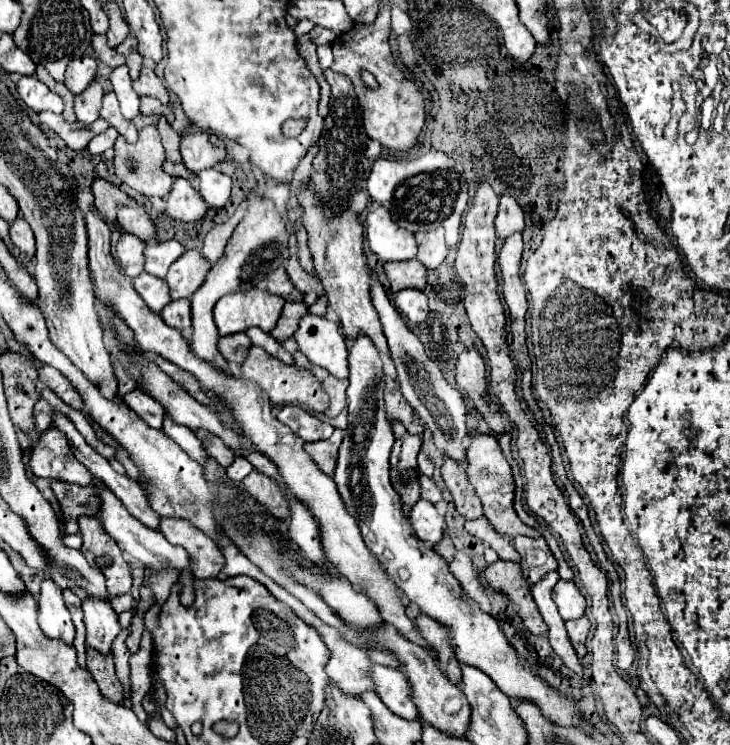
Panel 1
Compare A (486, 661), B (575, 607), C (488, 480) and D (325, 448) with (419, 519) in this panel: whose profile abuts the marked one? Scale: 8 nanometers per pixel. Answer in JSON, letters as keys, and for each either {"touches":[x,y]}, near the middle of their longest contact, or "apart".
{"A":{"touches":[417,535]},"B":"apart","C":"apart","D":"apart"}

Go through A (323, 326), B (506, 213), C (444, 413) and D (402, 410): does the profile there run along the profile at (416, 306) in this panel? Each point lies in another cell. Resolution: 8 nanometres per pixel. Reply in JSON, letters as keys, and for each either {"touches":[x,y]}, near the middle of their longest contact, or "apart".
{"A":"apart","B":"apart","C":{"touches":[399,312]},"D":"apart"}

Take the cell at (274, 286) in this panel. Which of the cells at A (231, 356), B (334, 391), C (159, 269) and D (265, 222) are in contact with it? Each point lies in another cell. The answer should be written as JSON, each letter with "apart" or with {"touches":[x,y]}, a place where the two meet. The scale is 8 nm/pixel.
{"A":"apart","B":"apart","C":"apart","D":{"touches":[271,271]}}

